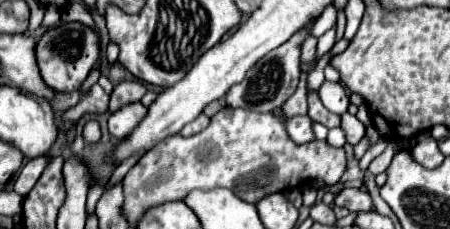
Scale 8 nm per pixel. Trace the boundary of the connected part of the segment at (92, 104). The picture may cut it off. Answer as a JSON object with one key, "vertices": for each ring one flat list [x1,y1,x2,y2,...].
{"vertices":[[95,84,87,92,81,92,79,104,65,112,65,120,67,122,75,122,87,112,105,112,107,110,107,102,109,102,109,96,103,92,103,88,99,84]]}

